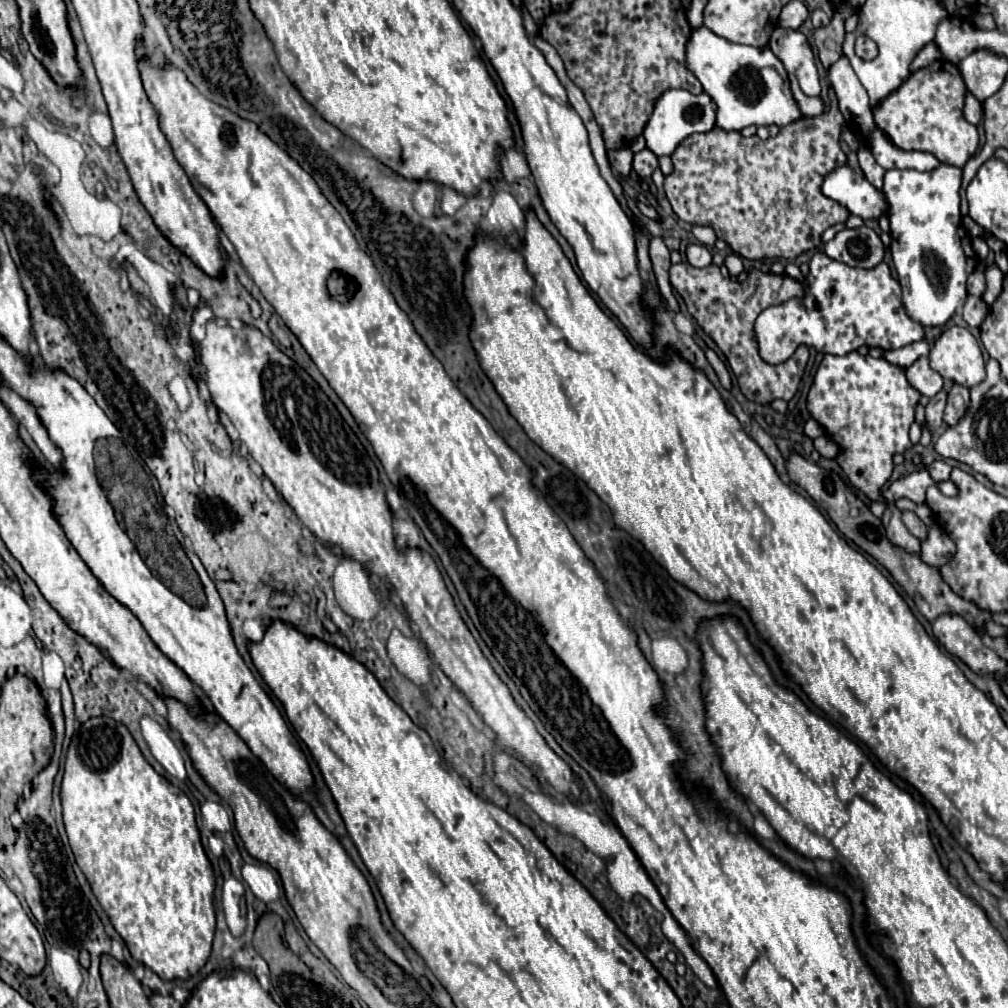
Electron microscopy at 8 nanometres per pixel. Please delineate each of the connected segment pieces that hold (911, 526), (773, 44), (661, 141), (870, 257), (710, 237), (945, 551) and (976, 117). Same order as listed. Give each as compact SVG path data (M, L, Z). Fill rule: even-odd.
M904 511L904 513L902 513L902 521L904 521L904 525L908 527L908 531L910 531L914 537L922 539L922 535L926 535L926 525L916 517L916 513Z
M776 27L772 31L768 47L784 63L786 71L796 75L796 79L800 83L800 89L808 97L818 97L820 95L818 69L814 65L812 49L810 49L806 37L800 31Z
M668 89L658 97L658 101L654 105L654 113L648 119L642 135L646 139L646 147L656 157L664 157L664 155L672 155L676 151L676 147L688 135L712 131L714 123L716 123L716 111L714 111L712 99L706 93L692 95L690 91L684 91L684 89Z
M866 225L858 229L844 229L824 245L824 253L850 267L872 269L884 259L884 245L880 237Z
M694 225L692 227L692 233L694 233L694 237L702 243L702 245L714 245L714 241L716 241L716 233L710 229L710 227L702 227L702 225Z
M938 523L928 525L928 537L922 541L922 553L920 553L922 561L934 567L942 567L954 557L954 551L956 545L946 535L946 531Z
M966 95L966 105L964 105L964 117L968 123L978 125L978 121L982 119L982 103L978 99L974 99L974 95Z

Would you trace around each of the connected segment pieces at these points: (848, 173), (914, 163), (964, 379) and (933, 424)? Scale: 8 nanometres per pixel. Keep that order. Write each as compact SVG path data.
M848 165L824 175L820 191L862 219L878 219L880 213L886 211L884 195L866 179L858 179L858 173L854 173Z
M876 129L870 139L870 151L874 159L884 169L918 169L918 171L930 171L938 167L938 159L934 155L926 155L922 151L902 151L890 143L890 139Z
M952 325L942 331L930 349L930 367L944 379L974 387L986 377L978 341L964 327Z
M946 385L946 387L944 387L936 397L932 397L930 403L926 405L926 425L928 425L930 431L936 431L936 429L942 425L942 415L944 415L948 391L950 391L950 387Z

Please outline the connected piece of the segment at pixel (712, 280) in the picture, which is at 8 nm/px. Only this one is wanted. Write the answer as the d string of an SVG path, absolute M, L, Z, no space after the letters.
M678 263L670 267L672 287L684 299L688 313L696 319L696 323L704 329L704 333L708 333L716 341L720 351L726 355L744 397L760 405L770 405L774 399L790 401L798 391L804 367L808 363L809 349L798 347L794 355L780 365L766 363L758 353L758 341L754 335L754 319L772 305L784 303L792 297L800 299L804 295L804 287L800 281L788 275L762 273L760 269L750 269L746 281L738 283L738 281L726 279L716 265L696 269L688 263Z

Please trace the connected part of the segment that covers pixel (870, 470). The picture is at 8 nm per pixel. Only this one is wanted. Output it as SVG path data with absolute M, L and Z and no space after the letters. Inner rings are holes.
M852 351L844 357L824 355L814 375L806 407L822 425L824 433L840 447L836 461L848 475L850 483L864 491L872 501L886 503L882 487L892 477L892 455L912 449L908 431L914 423L918 401L920 393L910 387L902 367L888 363L884 357L874 359ZM852 419L856 423L848 429Z

